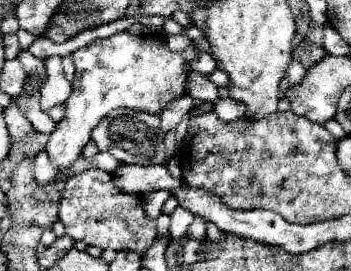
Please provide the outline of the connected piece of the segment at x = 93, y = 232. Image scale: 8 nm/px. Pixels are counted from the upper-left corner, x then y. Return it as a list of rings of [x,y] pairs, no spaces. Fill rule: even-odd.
[[[90,169],[66,181],[60,201],[60,221],[64,223],[68,237],[100,249],[128,249],[144,255],[156,239],[156,221],[146,217],[142,197],[122,193],[112,183],[112,175],[100,169]]]

